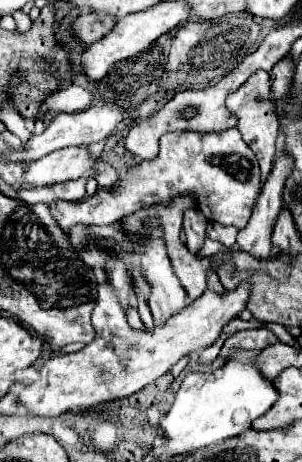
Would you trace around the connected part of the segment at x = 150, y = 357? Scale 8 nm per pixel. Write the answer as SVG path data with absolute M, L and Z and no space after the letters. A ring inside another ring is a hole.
M101 279L97 291L97 301L91 313L95 339L77 353L59 353L49 359L43 365L39 379L19 391L19 401L33 415L55 417L65 411L87 411L97 403L115 401L137 393L167 373L181 357L209 347L221 335L223 327L245 309L249 285L243 283L235 291L225 291L225 295L217 295L207 289L199 299L183 307L183 311L171 315L167 323L155 325L153 329L145 327L143 331L129 327L125 309L121 307L119 299L115 299L115 291L111 291L107 279ZM115 359L123 369L115 369Z

